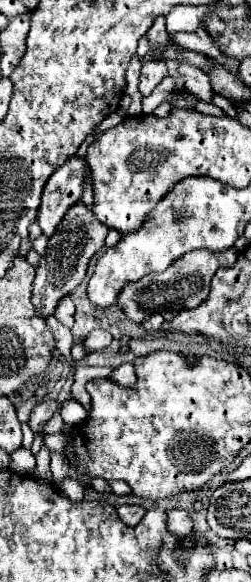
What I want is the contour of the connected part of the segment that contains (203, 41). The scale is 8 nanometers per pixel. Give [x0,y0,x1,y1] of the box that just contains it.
[174,29,222,59]

